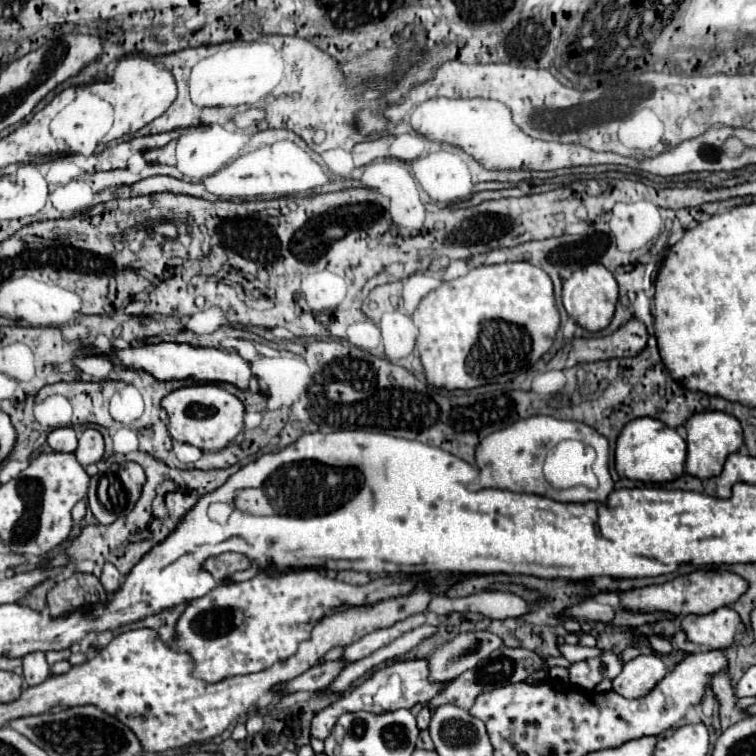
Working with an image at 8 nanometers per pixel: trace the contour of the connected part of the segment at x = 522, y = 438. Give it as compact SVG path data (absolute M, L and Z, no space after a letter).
M545 415L519 419L513 425L483 437L481 443L475 447L475 465L479 467L479 477L471 483L471 489L491 489L491 487L495 487L495 489L509 489L509 491L515 491L515 493L537 493L537 477L543 477L543 471L541 471L543 459L545 459L547 451L563 439L579 439L581 443L591 445L597 451L593 473L599 479L599 487L595 491L589 491L585 487L567 489L565 491L567 503L587 503L587 501L605 503L609 493L613 491L613 481L611 481L611 475L609 475L609 467L607 467L607 459L609 459L607 439L585 423L563 421L563 419L545 417Z

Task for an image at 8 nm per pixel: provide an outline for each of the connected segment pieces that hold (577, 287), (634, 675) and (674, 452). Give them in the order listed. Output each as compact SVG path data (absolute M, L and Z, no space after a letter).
M591 263L587 267L577 269L569 279L563 281L561 299L569 317L573 317L577 325L581 325L587 331L599 331L607 327L613 317L617 303L617 281L601 263Z
M639 655L623 665L623 671L613 679L613 691L627 699L639 699L647 695L667 671L659 655Z
M641 417L629 421L619 433L615 447L615 469L619 477L627 477L633 481L667 483L667 481L675 481L683 473L685 455L687 455L685 441L675 429L667 427L659 419Z

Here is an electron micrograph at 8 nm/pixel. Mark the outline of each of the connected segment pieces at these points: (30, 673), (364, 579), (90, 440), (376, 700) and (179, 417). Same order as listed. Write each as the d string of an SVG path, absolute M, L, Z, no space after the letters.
M35 651L23 657L23 679L27 685L39 685L49 677L49 665L43 651Z
M339 571L337 579L351 583L351 585L365 585L371 581L371 577L367 573L359 573L359 571Z
M93 427L85 429L85 431L81 433L81 437L79 437L79 447L77 447L77 451L75 451L77 461L79 461L83 467L87 467L87 465L91 465L91 463L99 463L99 461L103 459L103 453L105 453L103 435L101 435L97 429L93 429Z
M409 659L409 661L395 661L385 669L377 669L369 679L365 679L365 683L361 683L359 687L353 689L351 699L349 693L345 693L341 699L337 699L335 703L331 703L329 707L325 707L323 711L319 711L313 721L311 721L311 737L317 739L325 739L331 731L331 727L335 725L335 721L339 719L339 715L347 713L347 711L369 711L369 713L387 713L387 711L397 711L397 709L411 709L417 703L427 703L431 701L435 695L439 695L449 683L437 683L429 679L429 663L427 659Z
M189 385L171 391L161 401L169 415L169 435L175 441L195 445L203 453L221 451L243 429L243 403L217 385Z

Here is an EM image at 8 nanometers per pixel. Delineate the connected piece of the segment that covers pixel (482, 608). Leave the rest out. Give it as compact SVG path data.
M481 591L467 597L441 597L435 595L429 603L429 611L435 611L437 615L447 615L453 611L473 611L481 613L489 619L511 619L521 617L531 611L529 601L515 593L503 593L503 591Z

